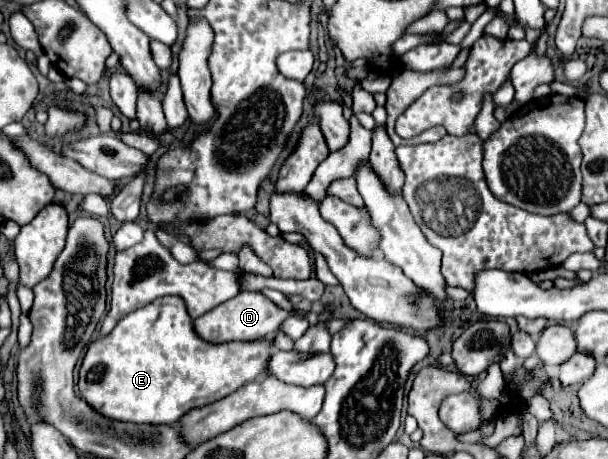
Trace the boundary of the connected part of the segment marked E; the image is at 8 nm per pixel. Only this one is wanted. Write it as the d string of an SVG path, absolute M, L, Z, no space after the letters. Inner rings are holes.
M163 296L151 304L125 316L111 336L95 340L85 354L79 372L79 390L89 404L103 416L135 424L173 424L183 418L183 414L193 408L203 408L219 398L229 396L243 384L267 374L267 360L275 346L273 338L251 340L251 342L225 342L211 344L205 342L193 328L191 316L187 316L187 306L179 296Z

